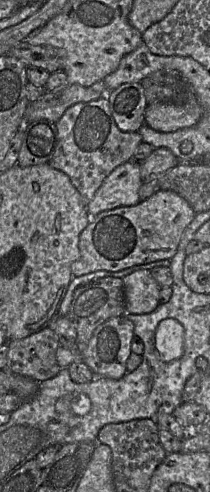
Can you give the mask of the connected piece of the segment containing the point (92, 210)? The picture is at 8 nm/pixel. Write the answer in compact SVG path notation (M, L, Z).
M131 160L119 165L103 181L87 205L90 217L118 207L137 205L140 202L139 189L143 182L139 162Z

